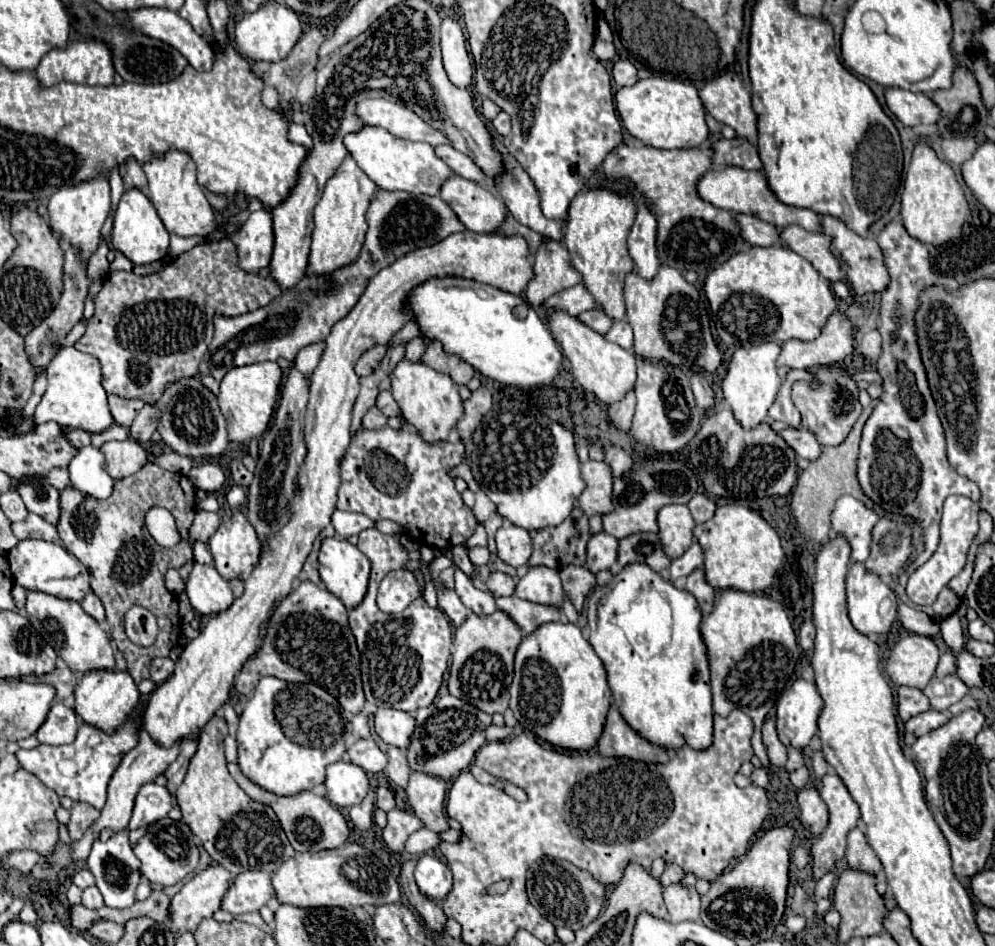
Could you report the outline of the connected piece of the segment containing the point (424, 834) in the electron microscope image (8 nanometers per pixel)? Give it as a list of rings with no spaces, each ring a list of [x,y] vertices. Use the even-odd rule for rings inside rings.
[[[419,830],[415,834],[409,836],[405,844],[405,852],[411,856],[419,856],[425,852],[431,852],[433,848],[437,848],[441,844],[441,836],[431,832],[431,830]]]

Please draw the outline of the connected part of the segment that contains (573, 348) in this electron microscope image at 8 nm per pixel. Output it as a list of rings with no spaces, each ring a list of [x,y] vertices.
[[[555,308],[545,310],[545,318],[549,324],[549,330],[563,346],[563,352],[573,366],[573,374],[575,374],[577,382],[587,392],[593,392],[603,404],[613,404],[613,402],[621,400],[621,396],[625,396],[625,388],[635,386],[637,360],[631,350],[625,350],[625,348],[605,340],[601,334],[597,334],[593,328],[585,326],[579,318],[571,316],[565,310],[555,310]]]

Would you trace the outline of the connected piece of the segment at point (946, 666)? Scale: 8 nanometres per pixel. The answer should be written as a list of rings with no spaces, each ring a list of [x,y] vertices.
[[[945,652],[939,660],[939,666],[937,666],[937,676],[949,676],[957,670],[957,658],[953,652]]]

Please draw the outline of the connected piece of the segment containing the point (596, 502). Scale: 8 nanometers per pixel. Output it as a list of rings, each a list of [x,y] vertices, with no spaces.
[[[587,460],[581,466],[581,476],[585,480],[585,490],[579,496],[579,508],[587,514],[605,514],[613,510],[611,504],[611,486],[613,486],[613,474],[607,462],[595,462]]]

